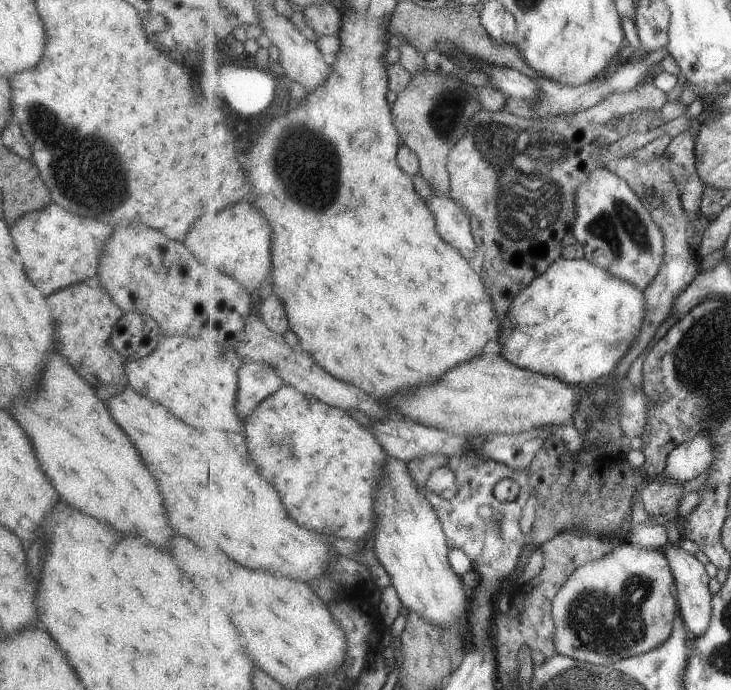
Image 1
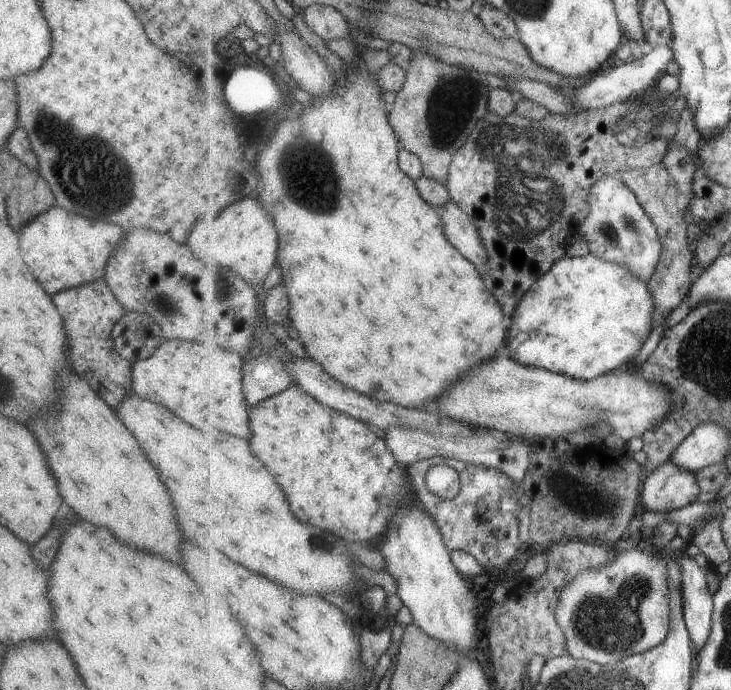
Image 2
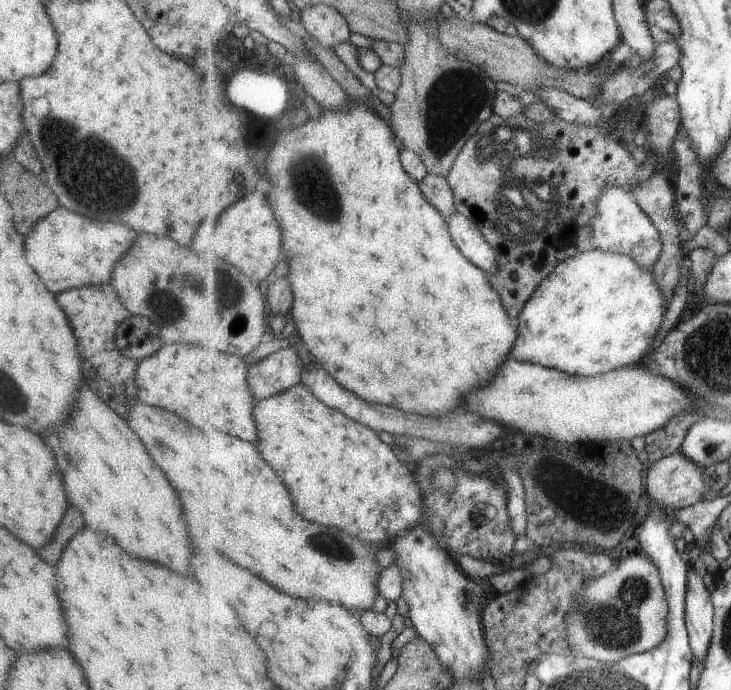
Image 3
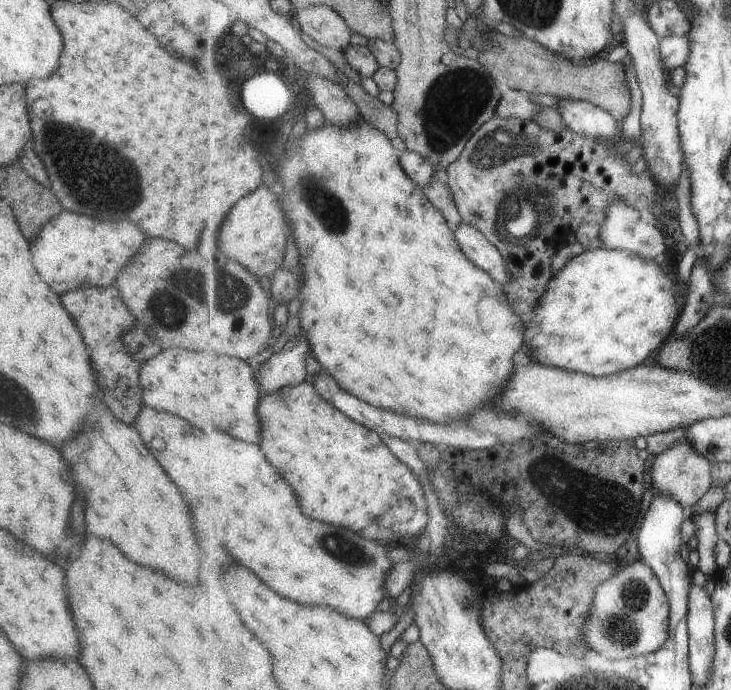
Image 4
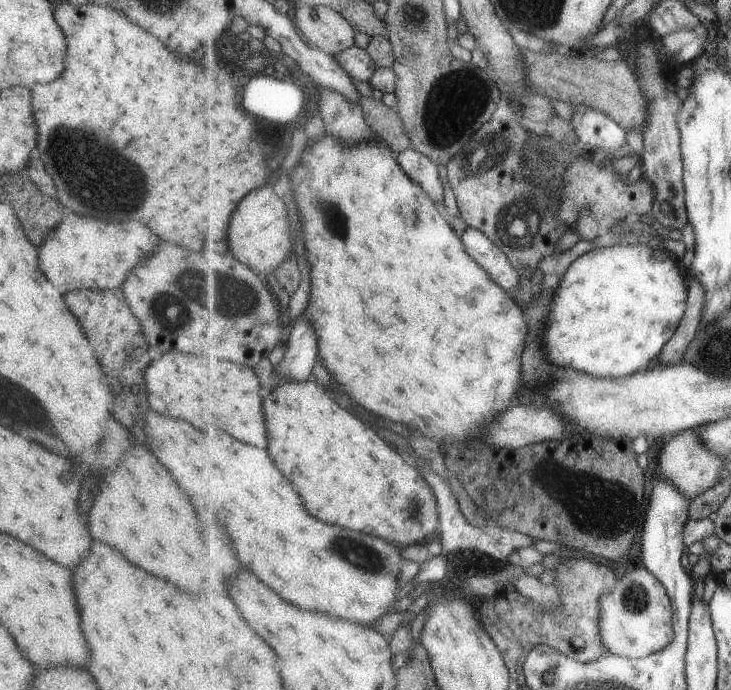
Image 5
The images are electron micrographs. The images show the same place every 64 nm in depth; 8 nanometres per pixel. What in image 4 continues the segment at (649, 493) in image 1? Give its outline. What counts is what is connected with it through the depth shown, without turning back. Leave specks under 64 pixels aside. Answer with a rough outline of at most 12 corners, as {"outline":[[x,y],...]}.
{"outline":[[685,437],[653,462],[654,495],[695,506],[713,464]]}

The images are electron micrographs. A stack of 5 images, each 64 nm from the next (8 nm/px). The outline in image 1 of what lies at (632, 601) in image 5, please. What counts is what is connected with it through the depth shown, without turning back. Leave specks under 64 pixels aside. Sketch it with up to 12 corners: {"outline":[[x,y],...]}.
{"outline":[[615,541],[555,596],[557,652],[609,665],[672,637],[663,550]]}

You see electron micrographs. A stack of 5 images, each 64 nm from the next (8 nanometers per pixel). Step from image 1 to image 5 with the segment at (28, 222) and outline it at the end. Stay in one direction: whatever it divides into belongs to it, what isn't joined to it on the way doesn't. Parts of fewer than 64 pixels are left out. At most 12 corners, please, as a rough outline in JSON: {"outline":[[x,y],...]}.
{"outline":[[64,214],[37,248],[61,292],[120,288],[160,240]]}

